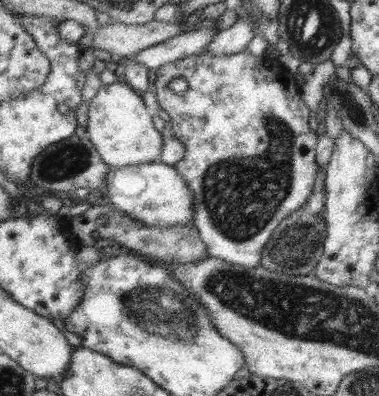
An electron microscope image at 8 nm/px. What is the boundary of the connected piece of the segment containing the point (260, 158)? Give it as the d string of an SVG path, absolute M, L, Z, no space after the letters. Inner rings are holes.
M247 49L237 54L229 54L229 56L207 56L207 54L200 53L199 55L183 57L182 59L159 65L156 69L153 69L153 74L155 74L155 79L153 80L155 100L159 107L169 116L166 126L170 129L170 134L173 134L184 148L183 156L175 164L172 164L172 167L175 168L178 175L183 179L184 184L192 192L191 226L198 232L207 255L245 268L253 268L259 265L263 247L274 228L279 224L280 220L289 216L305 202L305 199L311 194L316 177L317 166L314 156L317 139L316 133L309 131L309 125L307 125L309 112L300 97L301 85L297 84L294 75L283 69L272 56L266 54L251 56ZM180 76L185 79L187 88L181 94L177 94L169 88L168 84L171 80Z

